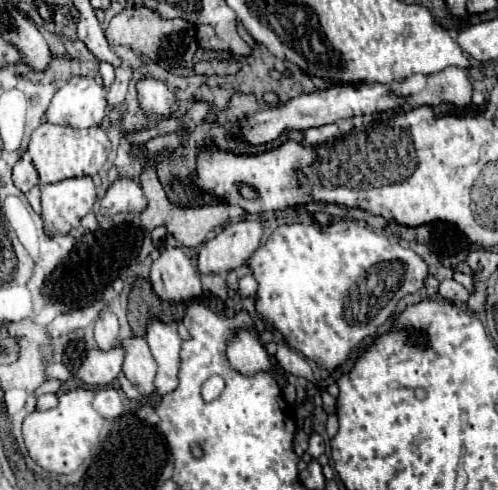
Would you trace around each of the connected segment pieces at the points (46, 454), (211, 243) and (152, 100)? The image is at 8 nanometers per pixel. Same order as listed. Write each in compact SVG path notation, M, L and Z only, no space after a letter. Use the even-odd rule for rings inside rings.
M72 388L64 394L58 396L58 404L52 410L46 412L32 412L24 418L22 422L22 436L24 436L24 444L26 450L30 454L30 458L46 472L50 474L72 474L78 470L78 466L90 456L92 446L98 442L100 430L102 430L102 422L104 418L92 408L92 400L94 400L94 392L88 388Z
M236 222L226 226L216 238L208 240L196 260L198 274L230 272L256 252L262 238L262 222Z
M142 80L138 84L138 94L140 106L148 116L170 116L178 108L176 96L158 80Z

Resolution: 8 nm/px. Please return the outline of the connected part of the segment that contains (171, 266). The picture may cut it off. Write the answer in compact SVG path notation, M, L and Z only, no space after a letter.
M166 248L152 264L152 290L168 304L200 300L204 296L200 276L182 248Z

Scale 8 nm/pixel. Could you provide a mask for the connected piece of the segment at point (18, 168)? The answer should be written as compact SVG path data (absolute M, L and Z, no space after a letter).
M22 154L22 158L16 162L14 170L12 170L12 180L14 180L14 186L18 190L22 190L24 194L38 184L38 172L30 160L28 154Z

